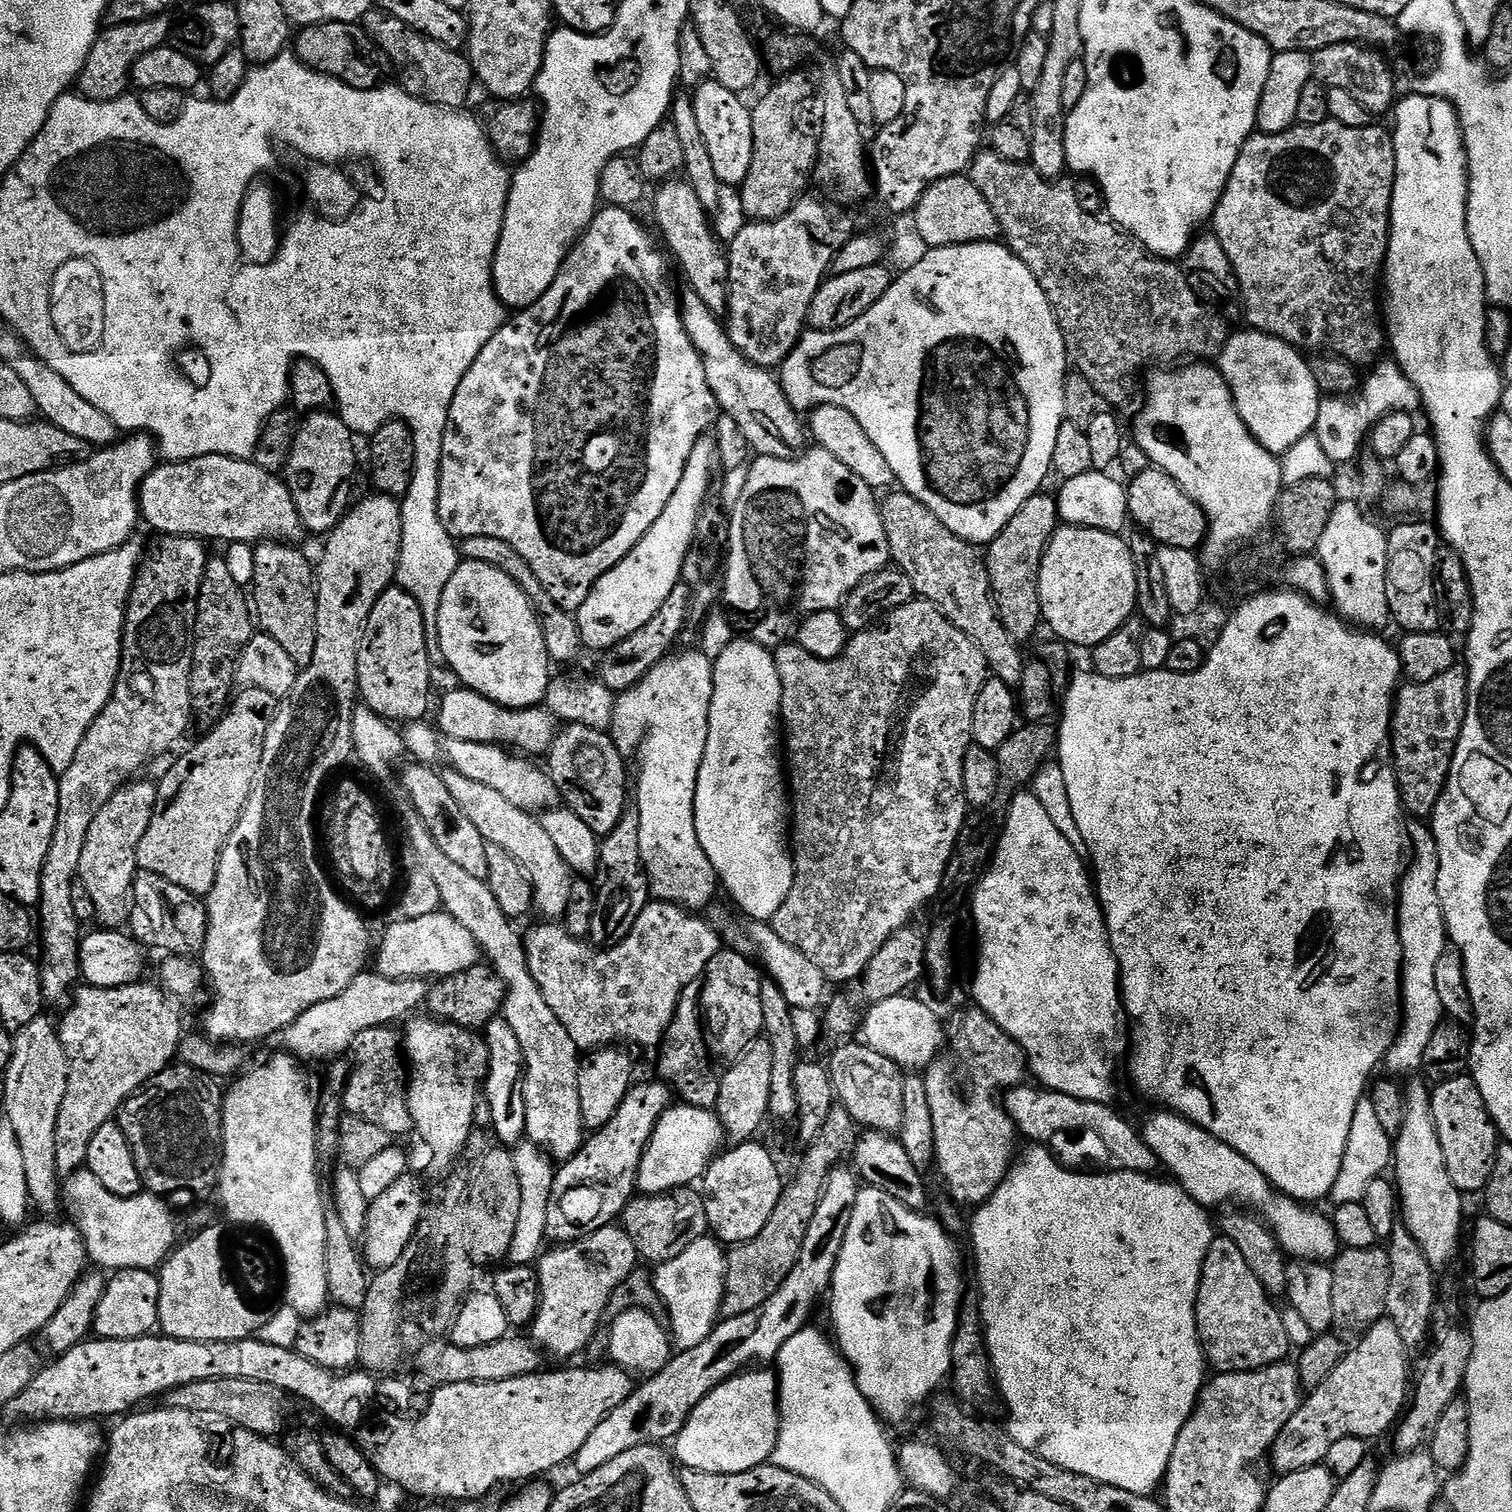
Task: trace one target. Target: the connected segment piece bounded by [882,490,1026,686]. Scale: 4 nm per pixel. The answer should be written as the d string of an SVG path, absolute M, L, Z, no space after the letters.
M892 490L885 496L888 497L885 500L883 497L882 515L886 538L892 551L891 559L894 561L895 567L901 568L908 575L919 599L929 600L932 604L936 604L940 613L955 628L962 630L979 646L982 654L988 660L991 675L995 679L1013 686L1019 685L1023 678L1026 656L1020 653L1021 645L1008 633L1006 626L1002 626L1000 615L996 612L996 601L992 599L992 587L985 557L981 553L979 556L976 553L979 551L967 540L955 536L929 508L922 506L918 502L918 498L914 498L909 492Z

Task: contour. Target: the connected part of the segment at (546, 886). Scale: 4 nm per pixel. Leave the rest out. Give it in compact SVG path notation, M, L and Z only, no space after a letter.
M451 766L443 769L446 790L458 806L462 806L466 818L478 826L478 834L488 844L497 844L514 857L524 869L532 889L532 903L535 911L540 911L544 918L560 918L570 898L570 888L574 879L568 863L558 854L558 846L554 846L550 834L542 830L539 819L531 812L523 812L514 802L508 802L497 790L492 790L479 782L455 771Z

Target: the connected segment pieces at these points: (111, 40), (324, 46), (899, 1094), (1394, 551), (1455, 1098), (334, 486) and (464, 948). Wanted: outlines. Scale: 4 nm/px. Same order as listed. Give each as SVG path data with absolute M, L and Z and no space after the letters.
M167 15L154 16L149 20L105 27L96 37L94 46L84 63L84 71L78 77L79 95L87 100L116 100L130 88L130 77L134 62L142 54L155 48L165 47L170 36L170 20Z
M326 22L303 25L294 36L294 55L307 68L313 68L323 76L332 76L359 91L383 85L389 79L387 76L390 76L388 55L368 37L359 23Z
M844 1042L831 1049L832 1057L826 1060L832 1091L839 1105L847 1109L850 1118L864 1130L899 1133L904 1118L904 1080L902 1069L890 1058L870 1050L863 1042Z
M1412 518L1407 522L1397 523L1400 525L1388 532L1388 561L1386 562L1388 615L1394 624L1404 628L1405 633L1430 634L1441 631L1442 628L1442 613L1436 593L1436 563L1438 562L1438 554L1442 551L1442 537L1435 523L1424 523L1428 522L1420 518Z
M1465 1074L1439 1081L1431 1093L1432 1117L1438 1130L1438 1142L1442 1146L1442 1158L1446 1158L1450 1182L1454 1182L1461 1194L1483 1193L1490 1182L1490 1170L1494 1170L1498 1129L1478 1086L1472 1081L1471 1075Z
M335 411L309 412L300 421L294 450L288 459L286 479L292 496L296 500L300 516L304 519L304 527L309 533L327 534L331 532L353 503L352 483L356 480L356 444L352 440L355 440L354 434L346 426L344 417Z
M443 910L434 914L385 927L378 956L374 958L375 971L382 977L401 979L439 978L462 973L481 961L482 953L476 940L457 919Z

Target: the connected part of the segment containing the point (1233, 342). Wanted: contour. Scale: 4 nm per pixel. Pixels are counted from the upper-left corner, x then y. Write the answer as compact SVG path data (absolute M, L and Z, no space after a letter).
M1255 330L1247 331L1233 331L1229 335L1226 346L1220 351L1218 367L1230 386L1242 420L1256 440L1262 442L1262 446L1266 446L1271 452L1285 454L1296 442L1301 442L1302 438L1306 438L1315 429L1322 393L1318 382L1314 382L1311 363L1307 359L1304 361L1300 357L1303 355L1297 349L1286 341L1279 340L1277 336Z

